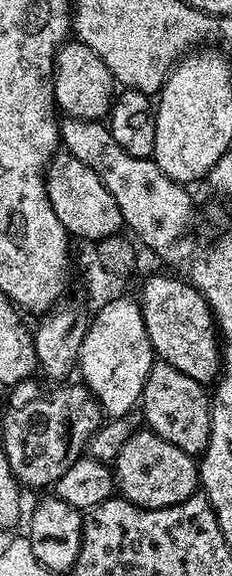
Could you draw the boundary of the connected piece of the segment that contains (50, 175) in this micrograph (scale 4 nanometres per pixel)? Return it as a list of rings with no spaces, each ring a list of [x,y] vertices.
[[[57,152],[49,161],[44,186],[50,199],[50,207],[54,207],[54,215],[58,215],[62,227],[73,238],[81,237],[84,241],[95,243],[125,228],[122,211],[118,211],[114,195],[110,195],[102,179],[98,179],[98,175],[94,175],[94,171],[90,171],[90,167],[82,163],[82,159],[74,159],[72,153]]]

